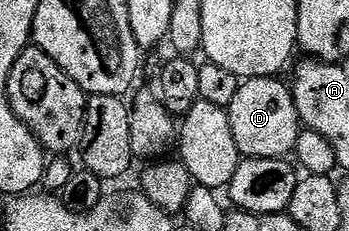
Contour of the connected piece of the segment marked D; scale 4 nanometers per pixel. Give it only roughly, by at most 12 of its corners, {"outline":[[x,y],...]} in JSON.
{"outline":[[248,77],[228,112],[243,158],[286,159],[300,122],[289,84]]}

